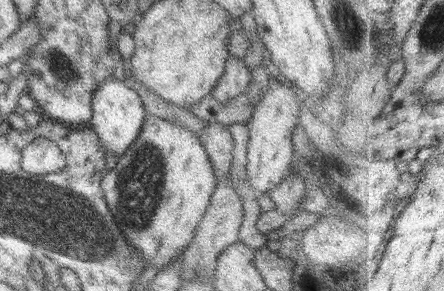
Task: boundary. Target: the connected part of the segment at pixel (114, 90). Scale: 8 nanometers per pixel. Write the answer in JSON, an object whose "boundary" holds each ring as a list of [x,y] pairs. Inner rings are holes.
{"boundary":[[[117,77],[102,81],[97,86],[91,98],[90,109],[91,118],[87,126],[97,136],[104,154],[113,155],[113,157],[127,151],[129,145],[136,140],[146,117],[138,93],[127,87],[123,81],[119,81]]]}

